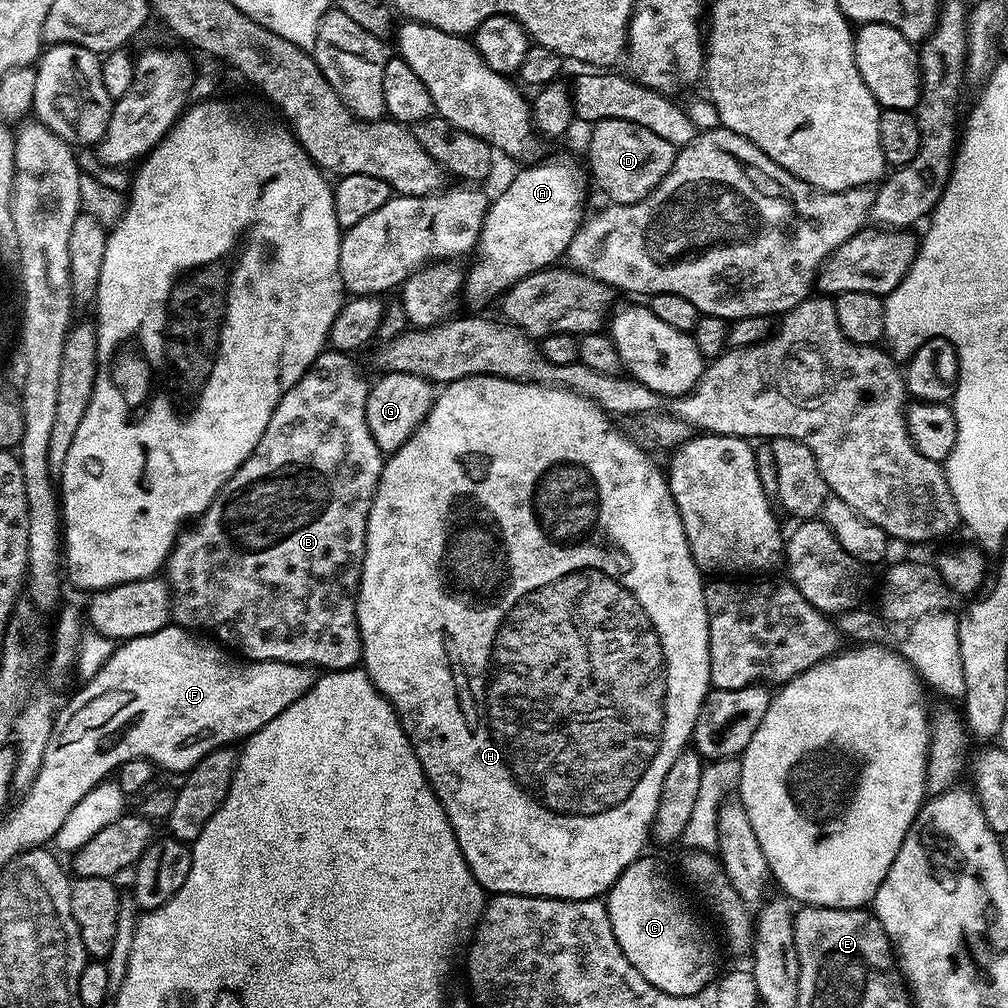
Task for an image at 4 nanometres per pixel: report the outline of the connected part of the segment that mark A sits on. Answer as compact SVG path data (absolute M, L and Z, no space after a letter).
M543 162L533 163L531 166L524 166L520 173L501 190L497 196L489 203L488 213L482 222L482 230L480 231L480 241L477 242L474 249L474 257L476 261L472 264L472 269L467 269L464 277L464 286L462 289L463 299L468 299L472 304L488 304L492 299L503 297L504 293L516 285L522 278L526 278L535 272L541 272L544 268L553 267L557 263L556 260L567 253L570 242L576 236L576 231L582 227L582 221L585 219L586 211L584 212L584 176L586 180L586 172L583 167L580 168L576 164L542 164Z

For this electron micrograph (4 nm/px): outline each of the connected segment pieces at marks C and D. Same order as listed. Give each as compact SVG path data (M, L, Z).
M641 855L639 860L635 860L606 893L610 926L614 930L614 938L618 946L622 946L622 954L630 958L634 970L638 970L638 974L642 974L646 982L658 986L658 990L666 994L700 996L703 988L717 979L716 948L712 945L711 938L704 933L699 918L692 913L687 898L680 893L679 886L672 881L667 866L648 855Z
M606 118L595 121L591 128L586 168L611 203L637 204L654 191L674 166L677 148L666 142L666 138L658 138L654 130L646 130L646 126L638 126L622 118Z

